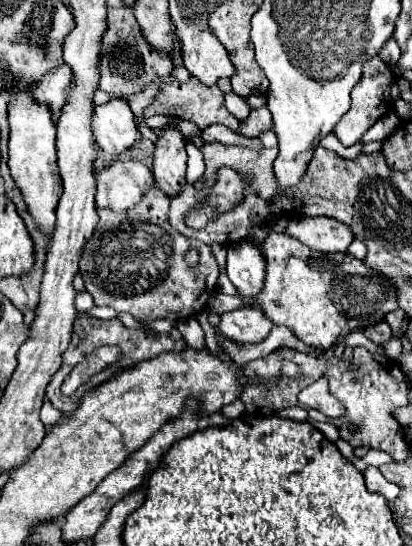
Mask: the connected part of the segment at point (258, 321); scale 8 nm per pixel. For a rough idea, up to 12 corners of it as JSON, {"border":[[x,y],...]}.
{"border":[[241,306],[221,316],[219,332],[257,344],[275,324],[259,308]]}

